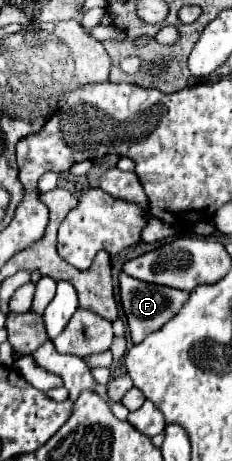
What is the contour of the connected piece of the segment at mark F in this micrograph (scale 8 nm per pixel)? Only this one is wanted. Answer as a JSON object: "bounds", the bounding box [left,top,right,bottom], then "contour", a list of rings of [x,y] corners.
{"bounds":[119,273,189,343],"contour":[[[125,273],[119,275],[119,297],[121,297],[121,305],[129,323],[129,331],[131,331],[131,341],[133,343],[141,343],[149,333],[161,329],[161,325],[165,325],[185,303],[185,299],[189,297],[187,291],[179,291],[179,289],[169,289],[163,285],[149,285],[145,281],[133,279]]]}

